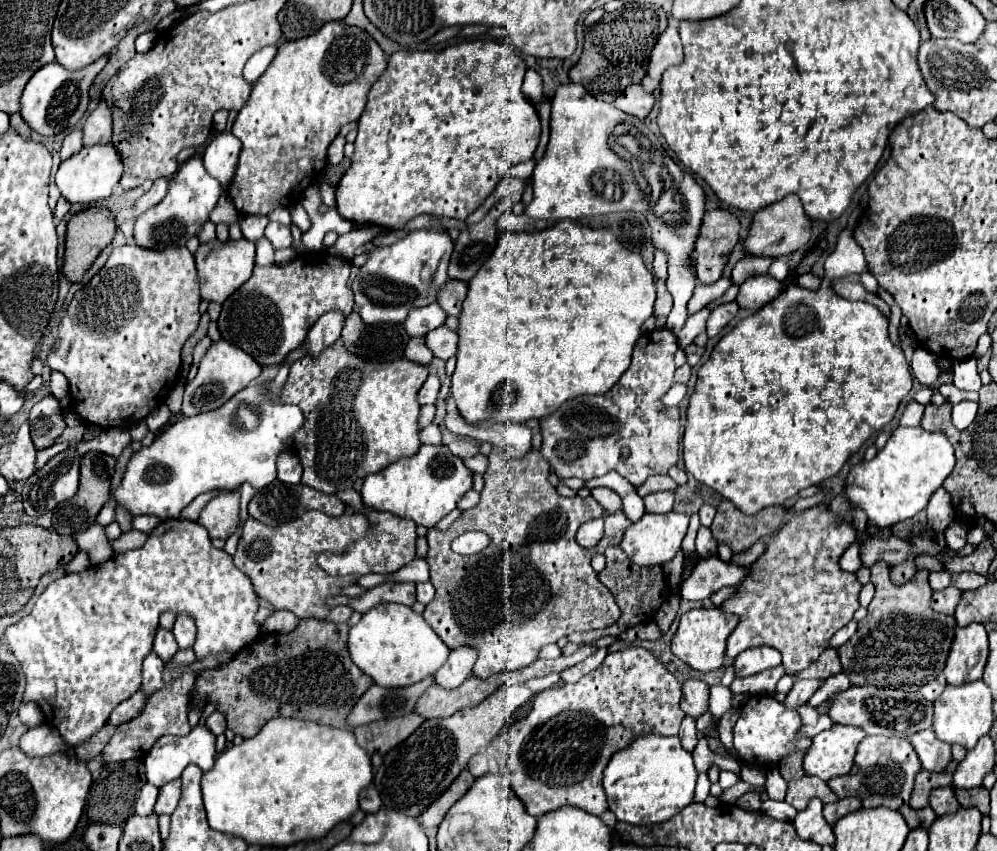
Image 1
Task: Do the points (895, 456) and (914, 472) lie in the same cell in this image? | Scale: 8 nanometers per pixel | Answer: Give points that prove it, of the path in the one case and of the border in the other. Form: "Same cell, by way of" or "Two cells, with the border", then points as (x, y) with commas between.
Same cell, by way of (907, 461)

